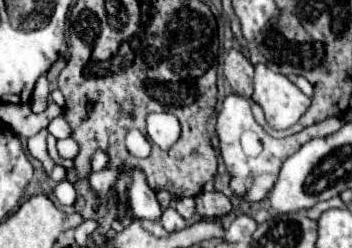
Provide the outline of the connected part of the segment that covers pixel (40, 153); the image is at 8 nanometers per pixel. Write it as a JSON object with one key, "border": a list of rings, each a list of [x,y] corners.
{"border":[[[41,130],[41,132],[35,134],[33,138],[29,138],[29,140],[27,140],[27,148],[29,148],[31,156],[37,158],[37,160],[43,164],[45,172],[51,174],[55,162],[51,160],[51,156],[49,156],[49,152],[47,152],[47,134],[49,134],[47,130]]]}

